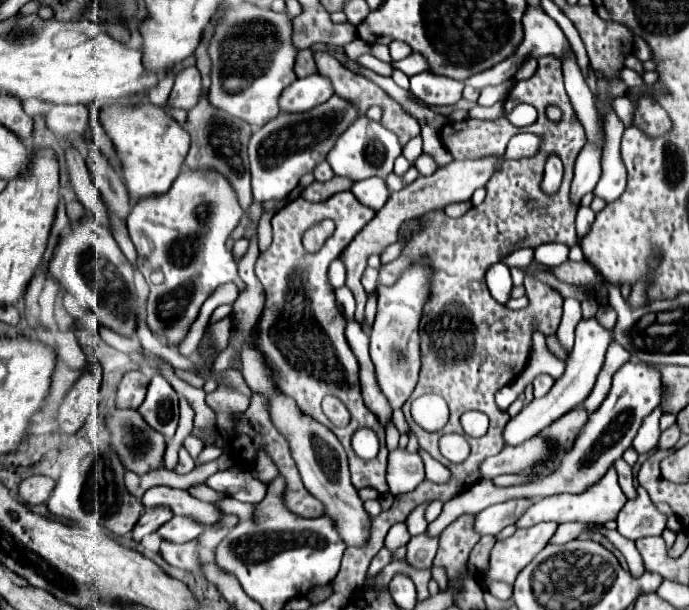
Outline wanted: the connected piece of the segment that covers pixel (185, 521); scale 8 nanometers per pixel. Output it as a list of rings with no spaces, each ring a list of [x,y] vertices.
[[[175,516],[167,524],[163,524],[157,530],[157,534],[163,540],[175,542],[175,544],[185,544],[185,542],[189,542],[189,540],[193,540],[193,538],[197,538],[201,534],[201,526],[197,522],[193,522],[191,518]]]

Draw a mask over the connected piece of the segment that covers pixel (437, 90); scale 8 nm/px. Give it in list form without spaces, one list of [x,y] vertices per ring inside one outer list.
[[[433,72],[415,74],[409,80],[411,80],[411,92],[429,106],[457,104],[463,94],[463,82],[447,76],[437,76]]]

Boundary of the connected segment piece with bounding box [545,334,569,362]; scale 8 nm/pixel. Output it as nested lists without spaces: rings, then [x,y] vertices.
[[[557,334],[547,336],[547,338],[545,338],[545,344],[547,344],[547,350],[549,350],[555,358],[567,362],[567,358],[569,358],[569,350],[567,350],[559,340],[557,340]]]

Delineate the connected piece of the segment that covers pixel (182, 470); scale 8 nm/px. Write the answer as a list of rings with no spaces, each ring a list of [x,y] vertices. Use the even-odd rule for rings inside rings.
[[[184,447],[180,448],[178,452],[177,466],[173,468],[173,472],[175,472],[175,474],[189,474],[193,468],[195,468],[195,462],[193,462],[193,458],[191,458]]]

